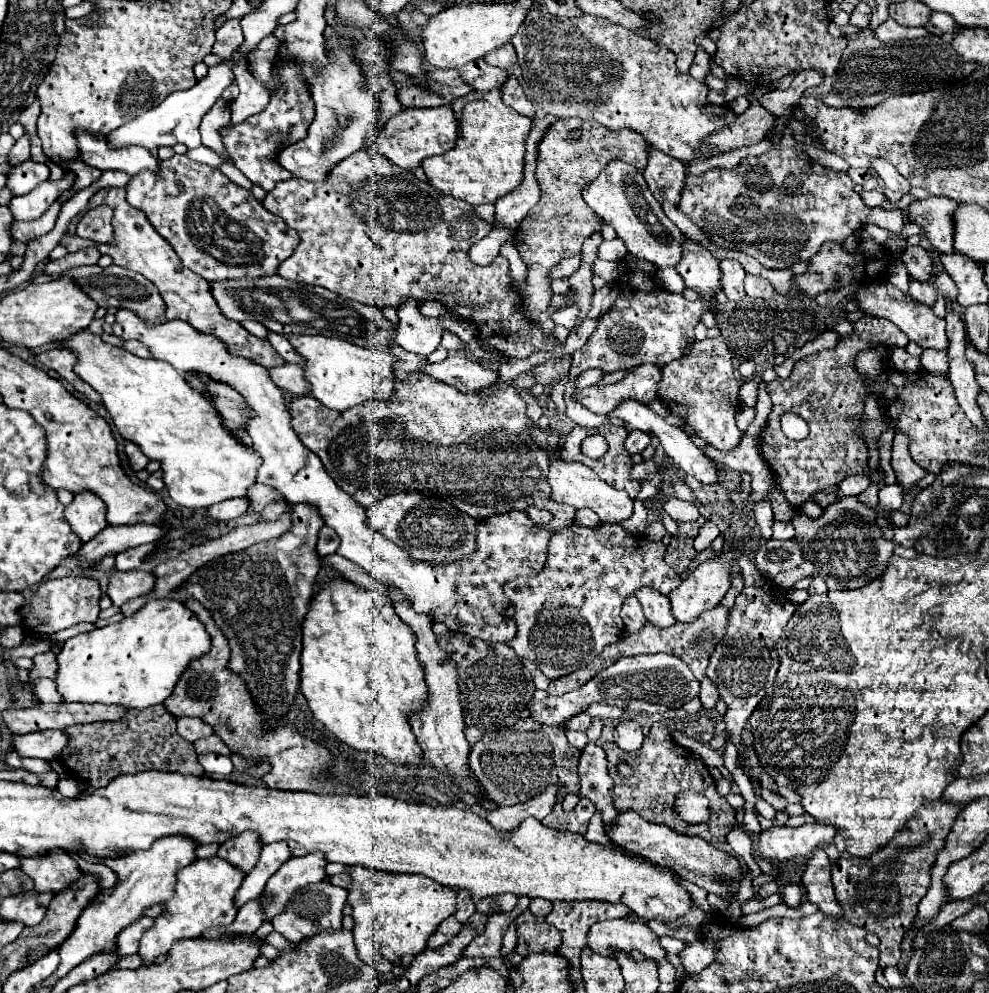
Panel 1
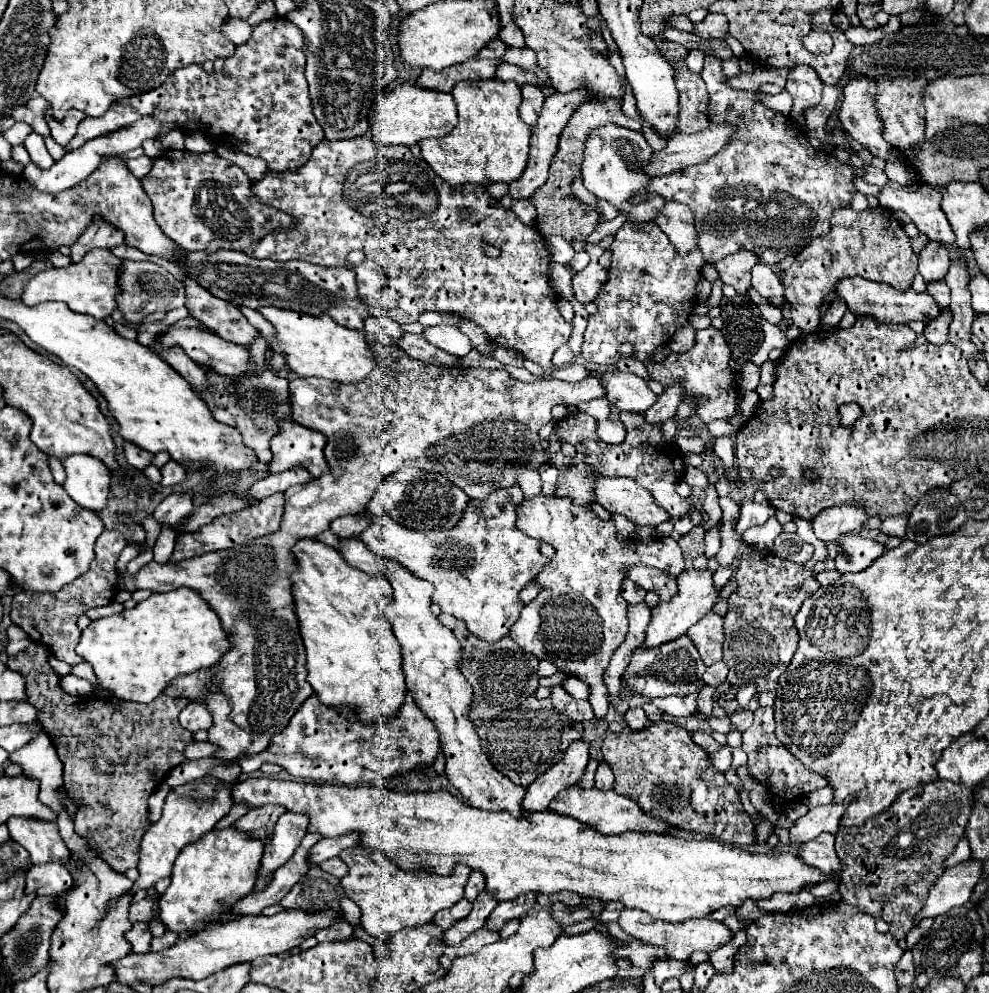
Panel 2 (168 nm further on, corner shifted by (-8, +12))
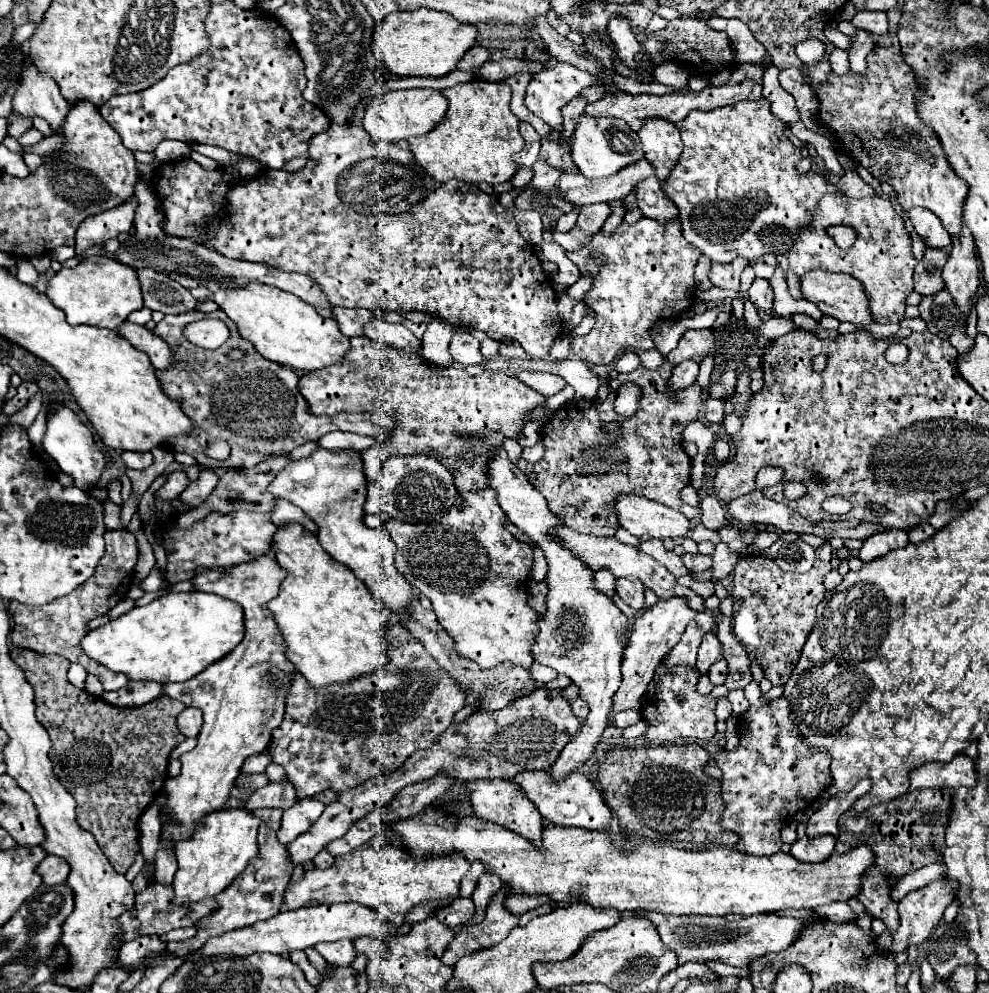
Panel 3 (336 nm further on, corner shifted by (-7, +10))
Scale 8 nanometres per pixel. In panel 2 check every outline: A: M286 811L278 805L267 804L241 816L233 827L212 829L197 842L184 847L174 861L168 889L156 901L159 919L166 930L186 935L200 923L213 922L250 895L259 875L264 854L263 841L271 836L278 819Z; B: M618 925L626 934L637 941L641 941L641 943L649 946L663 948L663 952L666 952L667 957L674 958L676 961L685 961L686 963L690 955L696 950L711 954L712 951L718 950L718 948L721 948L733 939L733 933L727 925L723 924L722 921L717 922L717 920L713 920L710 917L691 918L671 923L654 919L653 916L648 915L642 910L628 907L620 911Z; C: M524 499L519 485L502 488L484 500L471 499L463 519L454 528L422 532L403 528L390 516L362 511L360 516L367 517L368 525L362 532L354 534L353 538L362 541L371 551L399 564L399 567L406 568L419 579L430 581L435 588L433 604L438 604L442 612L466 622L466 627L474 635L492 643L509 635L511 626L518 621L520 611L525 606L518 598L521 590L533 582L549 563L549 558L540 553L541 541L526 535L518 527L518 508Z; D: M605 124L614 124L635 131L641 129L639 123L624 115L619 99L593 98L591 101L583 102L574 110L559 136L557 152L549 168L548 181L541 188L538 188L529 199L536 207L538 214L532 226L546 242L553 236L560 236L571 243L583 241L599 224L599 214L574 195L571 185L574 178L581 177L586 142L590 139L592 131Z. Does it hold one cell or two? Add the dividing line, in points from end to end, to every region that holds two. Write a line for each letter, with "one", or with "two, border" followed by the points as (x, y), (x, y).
A: two, border (233, 827), (251, 838), (262, 841)
B: one
C: one
D: one

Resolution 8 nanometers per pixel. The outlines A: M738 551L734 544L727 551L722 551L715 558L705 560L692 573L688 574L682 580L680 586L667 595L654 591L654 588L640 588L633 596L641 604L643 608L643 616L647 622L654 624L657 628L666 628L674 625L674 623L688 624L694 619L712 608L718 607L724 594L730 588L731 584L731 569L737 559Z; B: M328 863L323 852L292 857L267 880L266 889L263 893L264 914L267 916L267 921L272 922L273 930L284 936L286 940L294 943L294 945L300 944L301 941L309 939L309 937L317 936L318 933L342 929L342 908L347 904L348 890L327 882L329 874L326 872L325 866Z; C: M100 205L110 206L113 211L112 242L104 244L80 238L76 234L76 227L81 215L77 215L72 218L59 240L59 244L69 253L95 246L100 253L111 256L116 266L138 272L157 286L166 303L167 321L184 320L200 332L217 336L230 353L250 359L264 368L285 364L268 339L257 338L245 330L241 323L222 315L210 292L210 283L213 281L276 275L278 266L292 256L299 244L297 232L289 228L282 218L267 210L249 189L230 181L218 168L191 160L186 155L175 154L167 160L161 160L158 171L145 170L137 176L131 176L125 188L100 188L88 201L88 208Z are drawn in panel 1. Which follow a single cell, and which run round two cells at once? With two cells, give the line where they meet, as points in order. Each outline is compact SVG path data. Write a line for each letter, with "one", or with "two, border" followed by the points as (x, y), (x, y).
A: two, border (667, 595), (670, 609), (675, 622)
B: two, border (326, 880), (312, 882), (298, 889), (289, 898), (284, 909), (271, 921)
C: two, border (125, 188), (126, 200), (145, 216), (155, 231), (173, 249), (178, 260), (209, 283)

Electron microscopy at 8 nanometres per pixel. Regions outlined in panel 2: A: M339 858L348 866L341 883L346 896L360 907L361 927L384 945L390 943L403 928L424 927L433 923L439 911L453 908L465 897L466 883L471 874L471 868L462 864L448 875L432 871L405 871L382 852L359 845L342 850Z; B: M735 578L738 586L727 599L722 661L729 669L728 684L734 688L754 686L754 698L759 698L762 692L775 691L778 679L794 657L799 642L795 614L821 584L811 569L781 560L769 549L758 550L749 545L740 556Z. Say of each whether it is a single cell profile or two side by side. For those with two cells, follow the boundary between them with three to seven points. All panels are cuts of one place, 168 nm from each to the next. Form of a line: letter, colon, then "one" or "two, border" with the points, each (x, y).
A: one
B: one

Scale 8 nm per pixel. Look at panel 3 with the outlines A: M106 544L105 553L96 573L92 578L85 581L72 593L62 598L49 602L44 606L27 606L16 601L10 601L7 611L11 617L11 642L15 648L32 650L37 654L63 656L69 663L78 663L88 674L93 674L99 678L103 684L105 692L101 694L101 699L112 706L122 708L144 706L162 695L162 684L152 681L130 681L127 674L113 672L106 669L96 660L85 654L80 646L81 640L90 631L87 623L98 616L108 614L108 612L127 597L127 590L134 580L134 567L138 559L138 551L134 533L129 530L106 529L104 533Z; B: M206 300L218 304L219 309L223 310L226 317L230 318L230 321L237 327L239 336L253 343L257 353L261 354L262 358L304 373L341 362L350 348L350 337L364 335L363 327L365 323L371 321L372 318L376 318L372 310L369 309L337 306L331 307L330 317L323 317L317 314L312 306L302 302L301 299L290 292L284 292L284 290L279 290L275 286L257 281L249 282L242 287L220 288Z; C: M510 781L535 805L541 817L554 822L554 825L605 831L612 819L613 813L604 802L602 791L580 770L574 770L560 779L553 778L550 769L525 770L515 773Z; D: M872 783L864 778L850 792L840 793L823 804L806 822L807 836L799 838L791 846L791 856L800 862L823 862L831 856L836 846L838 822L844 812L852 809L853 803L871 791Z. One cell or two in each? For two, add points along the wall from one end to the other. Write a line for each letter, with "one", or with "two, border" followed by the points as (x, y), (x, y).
A: two, border (130, 681), (118, 689), (105, 691)
B: two, border (331, 316), (337, 328), (342, 333), (350, 336)
C: one
D: two, border (806, 836), (830, 834), (835, 837)

